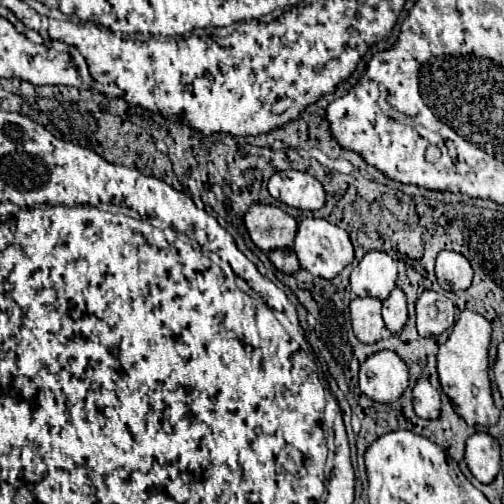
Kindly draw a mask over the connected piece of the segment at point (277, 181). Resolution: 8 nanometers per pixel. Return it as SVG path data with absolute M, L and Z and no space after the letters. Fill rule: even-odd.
M293 169L277 171L269 179L269 193L273 199L297 209L317 211L325 205L323 185L309 173Z

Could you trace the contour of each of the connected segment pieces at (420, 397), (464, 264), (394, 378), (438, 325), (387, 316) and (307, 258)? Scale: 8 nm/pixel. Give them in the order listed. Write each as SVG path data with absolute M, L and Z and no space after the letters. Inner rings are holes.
M419 379L413 389L413 407L421 419L437 419L441 411L439 393L431 387L427 379Z
M441 251L437 255L437 263L435 263L435 275L437 275L437 283L445 289L445 291L463 291L471 285L473 279L473 269L469 265L469 261L455 251Z
M393 351L371 355L359 369L361 391L377 403L397 401L409 387L409 369Z
M423 291L417 299L417 331L421 337L441 335L445 329L453 327L455 305L441 293Z
M397 287L389 295L389 299L383 301L383 319L385 327L395 335L401 331L407 323L407 303L405 303L405 293Z
M307 217L299 223L299 231L297 231L293 249L299 257L301 267L317 277L323 277L323 279L337 277L355 259L349 233L325 219L313 219L313 217Z

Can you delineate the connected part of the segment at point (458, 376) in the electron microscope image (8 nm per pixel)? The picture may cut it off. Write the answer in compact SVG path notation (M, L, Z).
M461 311L449 339L439 347L437 353L437 373L443 393L453 401L459 417L471 427L491 427L499 419L499 409L493 403L491 381L489 381L489 343L491 343L491 323L471 311Z

